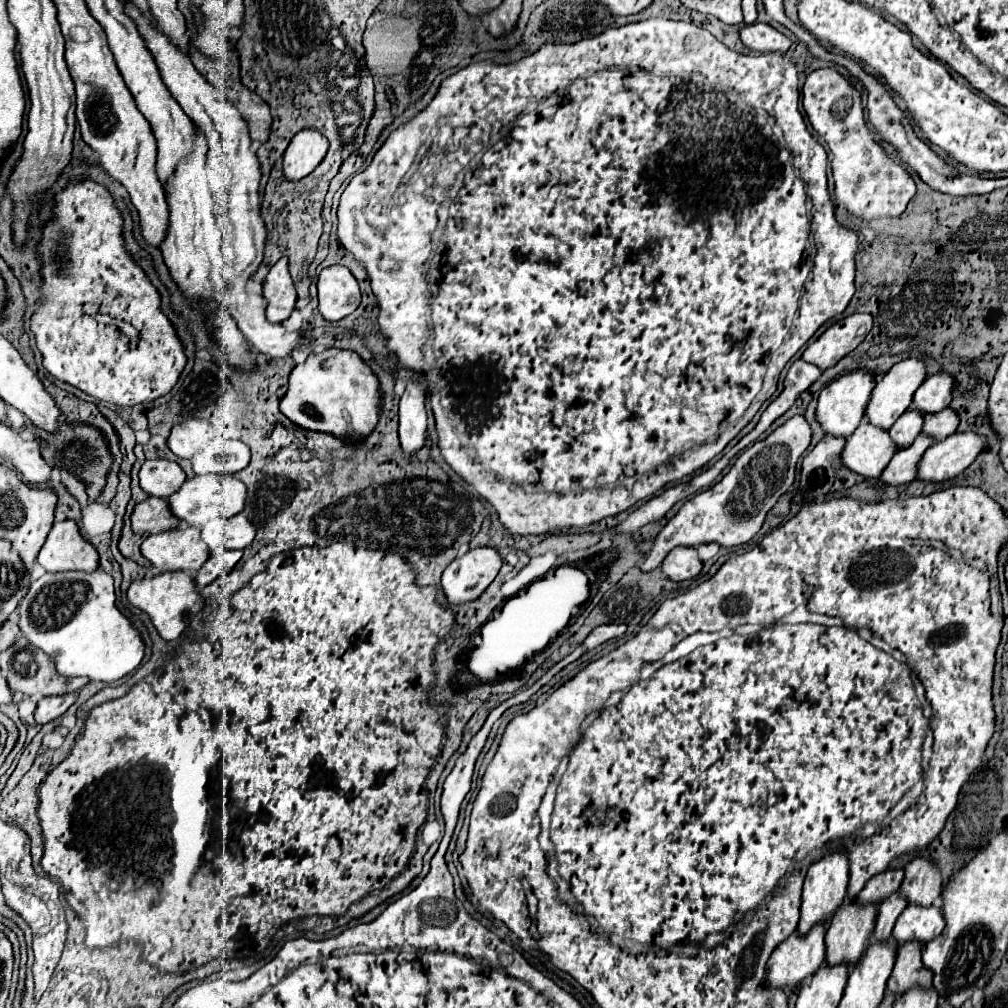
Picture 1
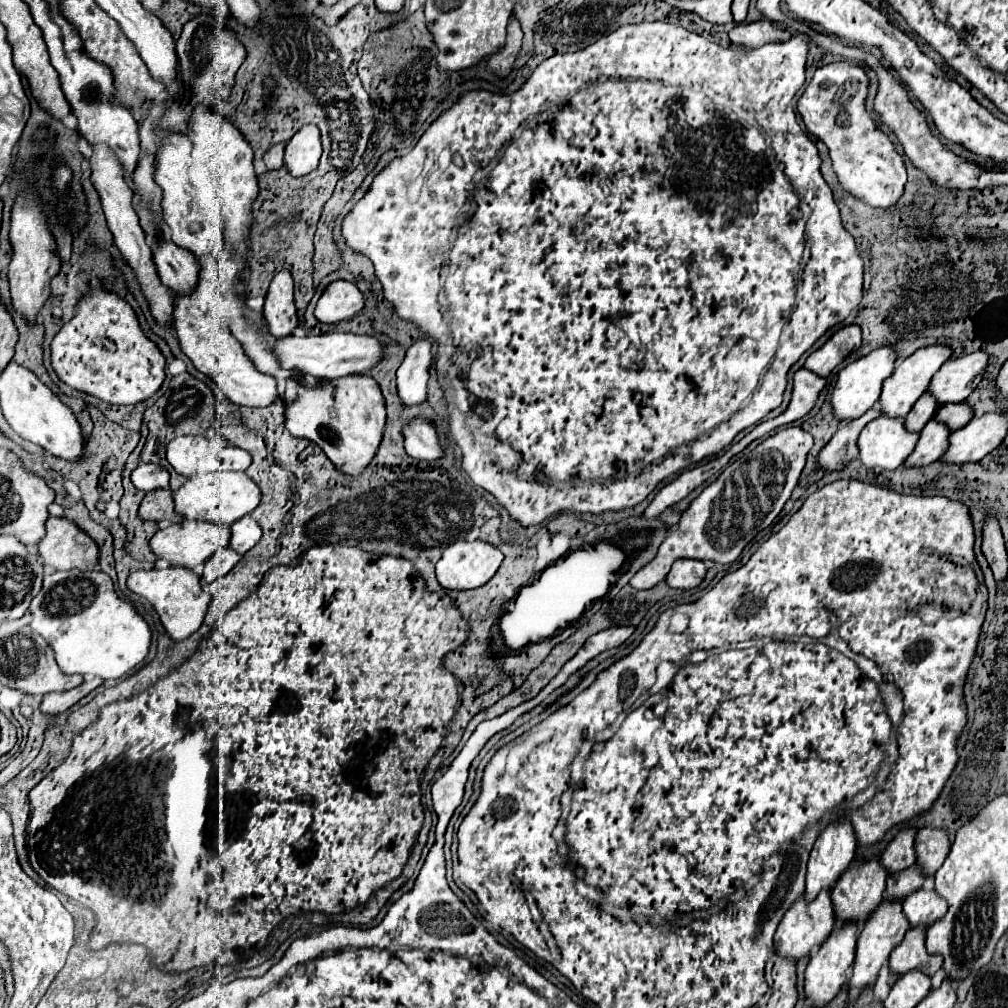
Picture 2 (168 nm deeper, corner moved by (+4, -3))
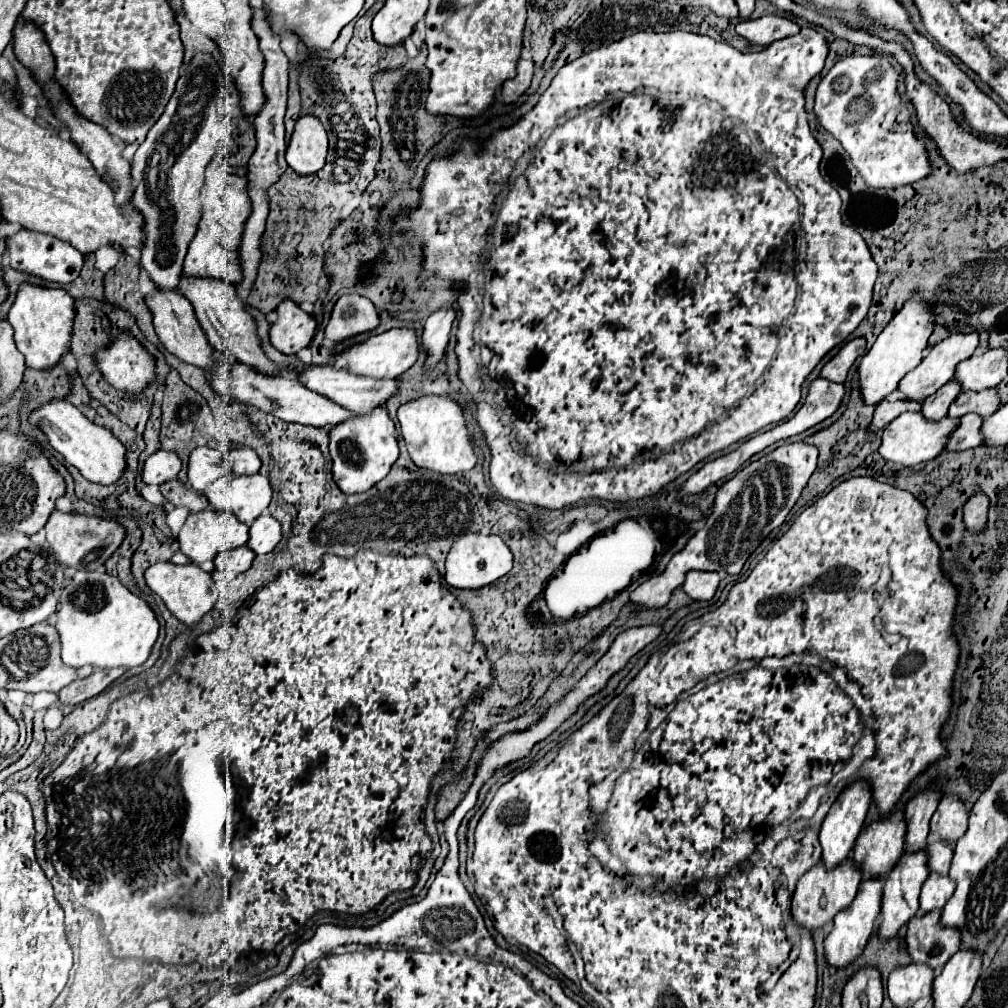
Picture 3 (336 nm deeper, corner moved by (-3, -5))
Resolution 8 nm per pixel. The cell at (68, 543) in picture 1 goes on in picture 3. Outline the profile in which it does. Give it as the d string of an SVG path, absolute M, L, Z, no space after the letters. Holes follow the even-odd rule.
M54 511L44 529L48 545L58 561L66 567L86 569L86 571L96 571L98 567L102 567L124 539L124 529L116 521L106 521L100 517L90 517L80 513Z

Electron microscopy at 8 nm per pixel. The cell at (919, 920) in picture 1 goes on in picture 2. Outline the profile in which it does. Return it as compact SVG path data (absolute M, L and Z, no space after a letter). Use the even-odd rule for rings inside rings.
M921 887L905 897L903 911L911 927L917 927L917 925L929 927L929 923L935 923L937 919L941 919L941 915L945 915L947 903L941 895L937 895L935 889Z

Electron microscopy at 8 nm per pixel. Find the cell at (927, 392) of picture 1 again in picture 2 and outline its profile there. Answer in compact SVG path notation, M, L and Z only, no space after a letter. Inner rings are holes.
M985 351L969 353L959 359L949 359L935 373L927 391L937 397L939 405L961 403L975 391L975 387L983 379L987 363L989 355Z

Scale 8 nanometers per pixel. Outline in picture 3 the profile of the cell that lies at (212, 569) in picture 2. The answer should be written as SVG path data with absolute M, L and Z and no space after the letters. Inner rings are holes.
M242 545L242 547L236 547L232 551L224 551L216 557L216 569L218 571L234 571L234 573L244 573L250 565L252 565L252 559L254 559L254 553Z

